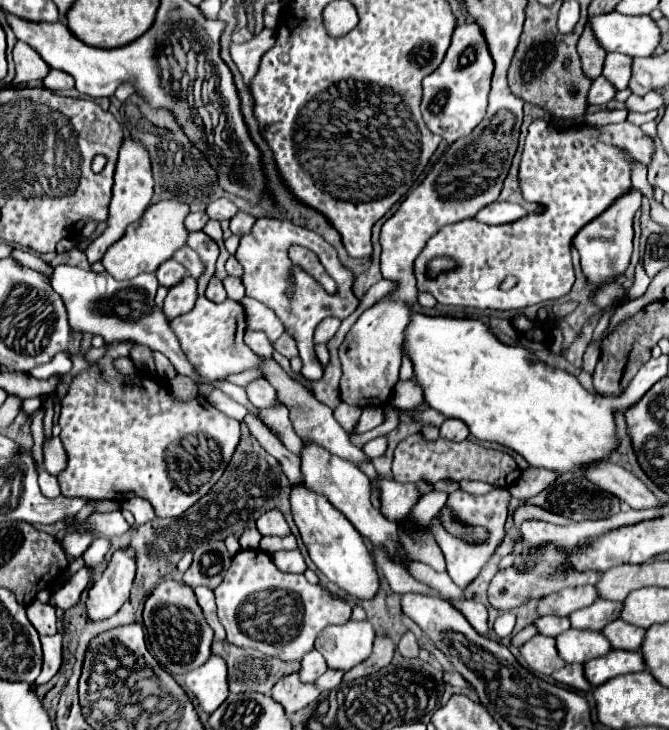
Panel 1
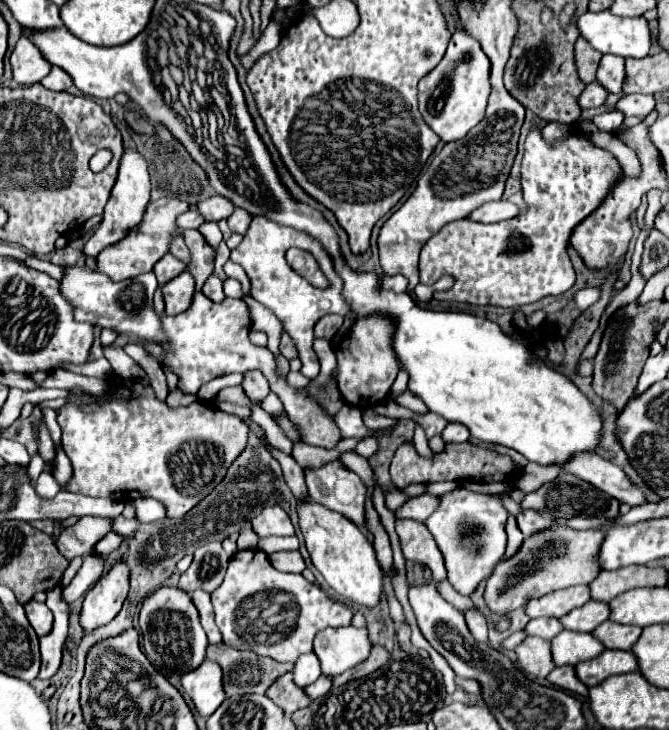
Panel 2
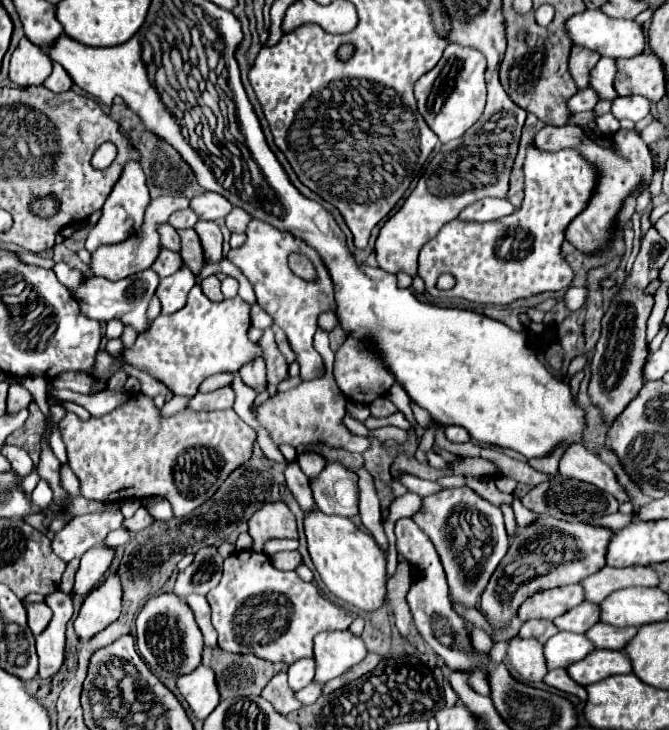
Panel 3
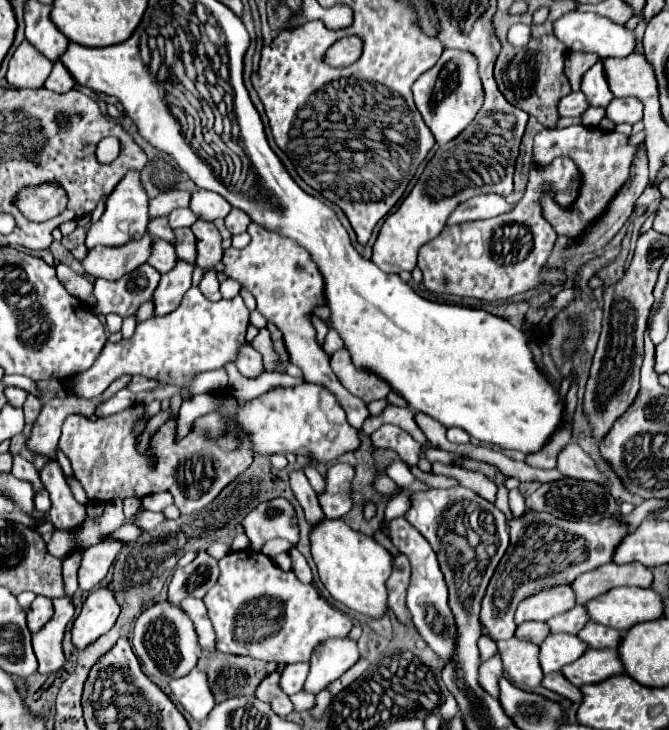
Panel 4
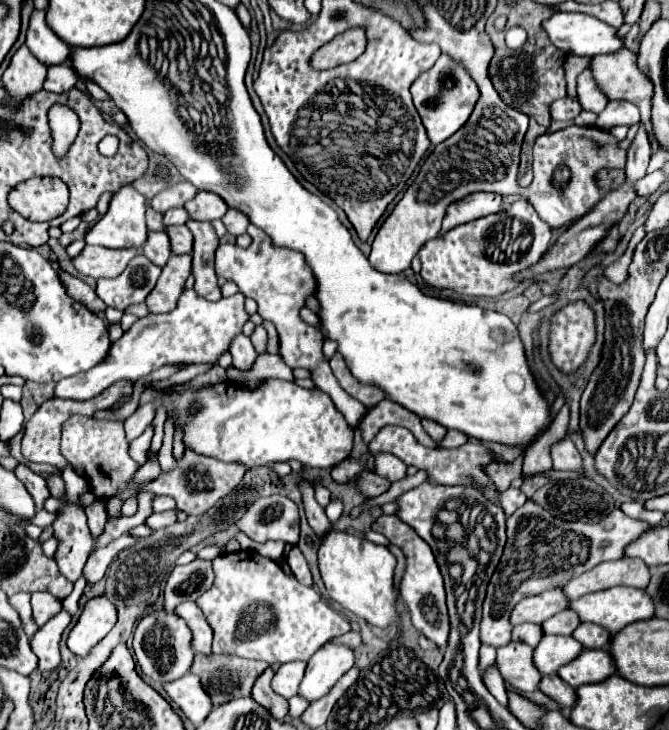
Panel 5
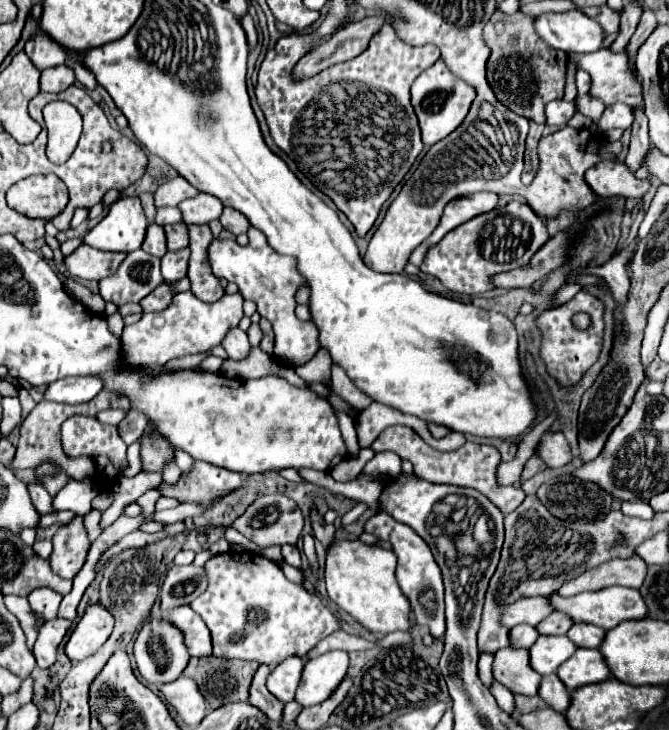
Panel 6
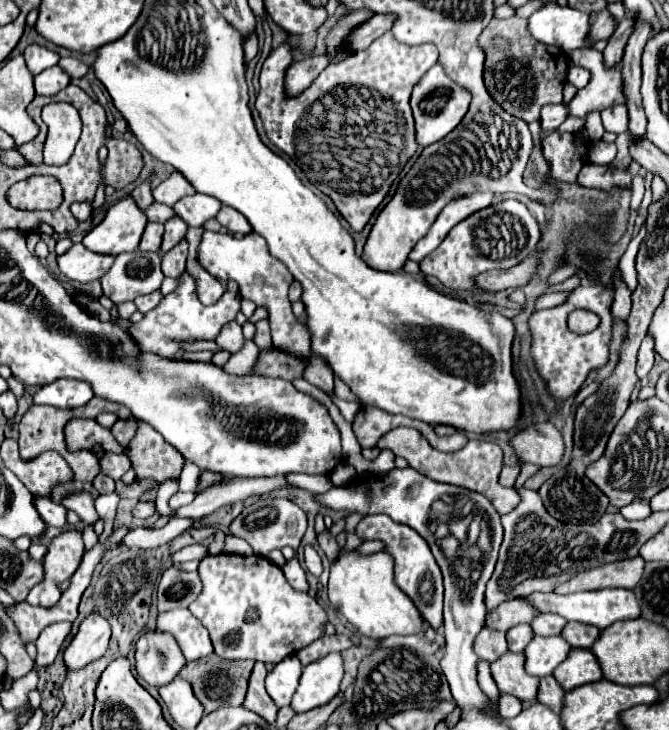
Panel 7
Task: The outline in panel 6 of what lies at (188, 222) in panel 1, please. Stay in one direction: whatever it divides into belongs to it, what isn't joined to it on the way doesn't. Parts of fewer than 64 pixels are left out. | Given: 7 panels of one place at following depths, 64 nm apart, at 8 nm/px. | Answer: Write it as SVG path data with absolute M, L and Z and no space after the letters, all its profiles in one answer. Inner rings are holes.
M156 208L156 224L166 226L166 224L176 224L180 220L182 216L178 208Z

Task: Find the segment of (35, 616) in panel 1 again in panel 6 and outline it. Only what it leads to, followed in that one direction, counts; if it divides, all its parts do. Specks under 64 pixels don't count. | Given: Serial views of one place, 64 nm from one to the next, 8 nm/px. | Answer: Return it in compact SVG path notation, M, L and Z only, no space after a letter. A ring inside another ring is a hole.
M36 588L34 592L28 594L28 602L30 602L32 610L38 612L40 616L44 616L44 620L52 620L56 616L60 600L62 600L62 596L58 592L54 592L52 588Z

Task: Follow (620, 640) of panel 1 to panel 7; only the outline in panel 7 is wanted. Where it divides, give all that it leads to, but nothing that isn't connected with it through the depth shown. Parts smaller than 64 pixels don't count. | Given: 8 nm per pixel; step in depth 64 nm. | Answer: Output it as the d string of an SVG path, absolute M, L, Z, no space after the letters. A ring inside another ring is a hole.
M566 622L560 636L574 648L590 648L598 638L600 630L596 626L580 624L580 622Z

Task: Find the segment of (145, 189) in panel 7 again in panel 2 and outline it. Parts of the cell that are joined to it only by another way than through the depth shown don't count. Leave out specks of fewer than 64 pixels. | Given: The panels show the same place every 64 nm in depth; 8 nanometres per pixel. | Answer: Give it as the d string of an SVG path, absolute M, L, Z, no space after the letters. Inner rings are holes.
M174 236L174 238L170 240L170 254L174 254L176 258L188 262L188 248L186 248L182 236Z

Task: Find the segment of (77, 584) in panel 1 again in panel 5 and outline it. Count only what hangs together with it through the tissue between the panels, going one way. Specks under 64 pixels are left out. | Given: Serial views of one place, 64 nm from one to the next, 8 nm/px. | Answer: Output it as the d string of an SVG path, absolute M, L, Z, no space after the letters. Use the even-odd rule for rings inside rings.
M124 534L124 536L116 538L116 540L112 540L108 546L98 548L96 552L92 552L90 558L88 558L88 562L86 562L86 566L84 566L84 572L82 572L84 578L86 578L90 584L98 582L98 580L106 574L106 568L108 568L108 564L112 562L112 558L114 558L120 550L124 550L124 548L128 548L128 546L134 546L136 542L138 542L138 538L134 538L134 536L130 536L130 534Z

